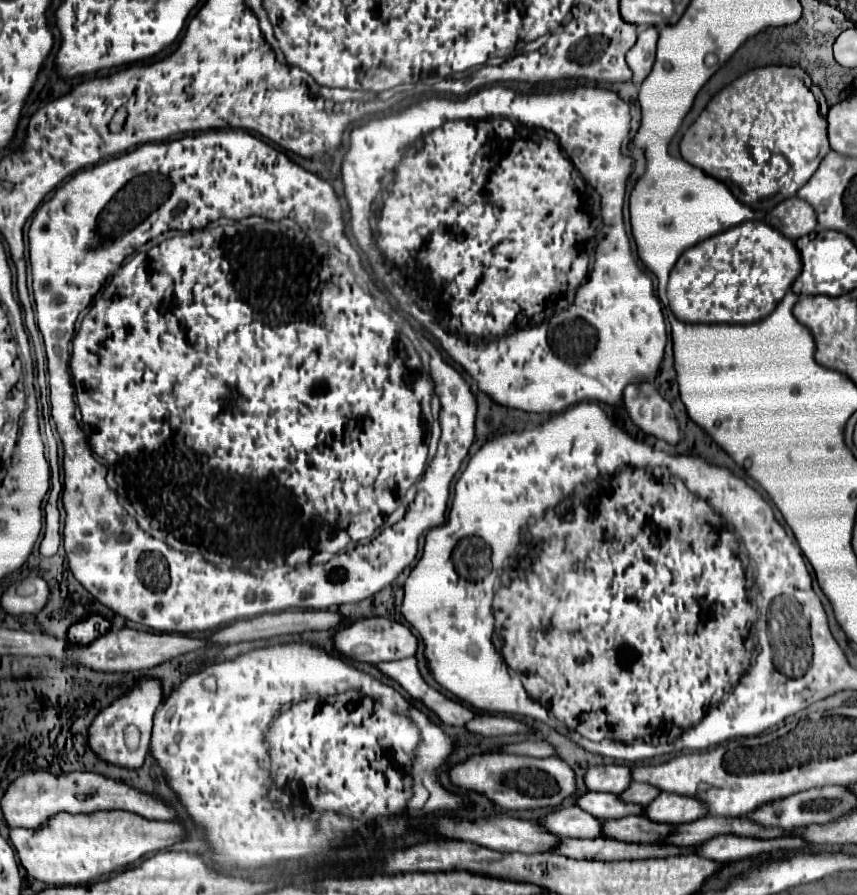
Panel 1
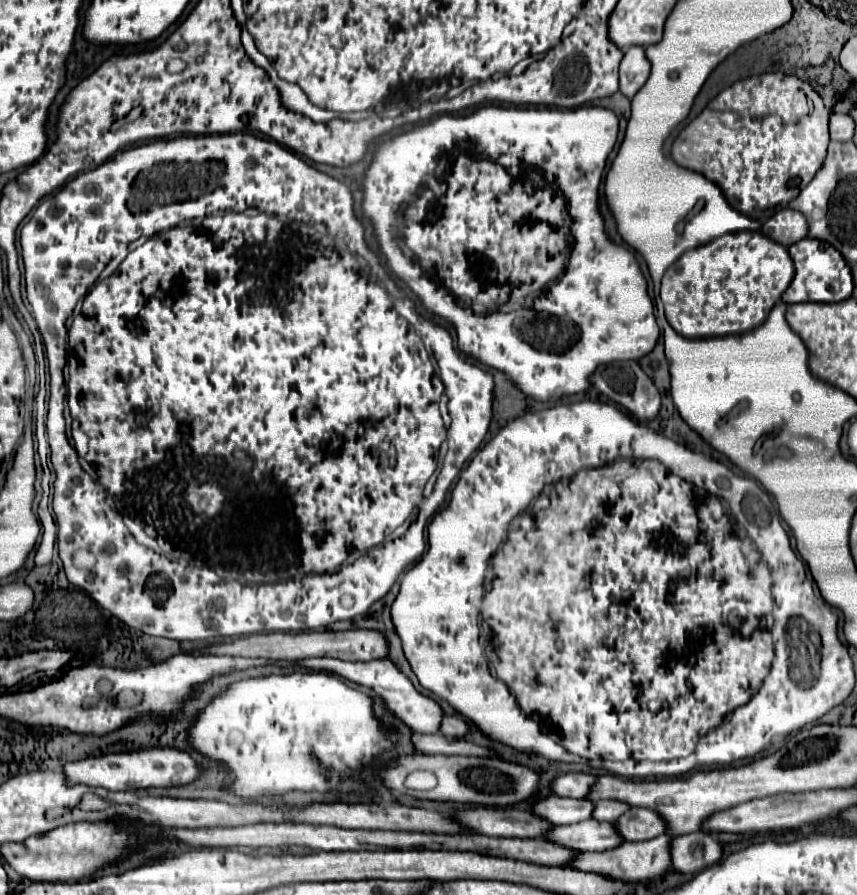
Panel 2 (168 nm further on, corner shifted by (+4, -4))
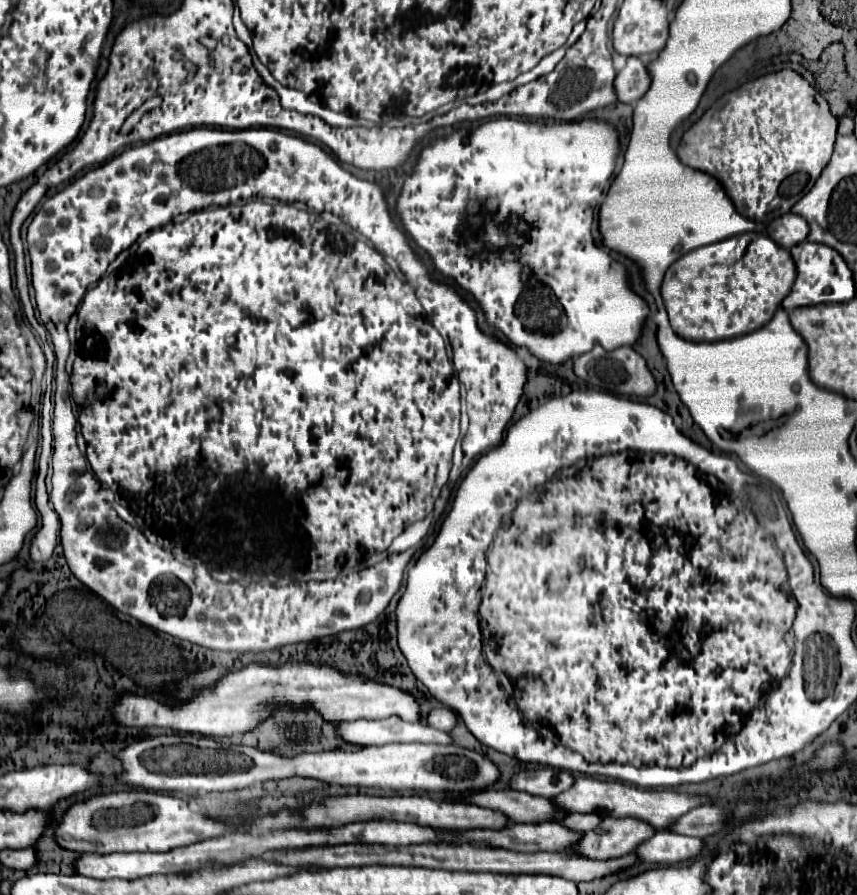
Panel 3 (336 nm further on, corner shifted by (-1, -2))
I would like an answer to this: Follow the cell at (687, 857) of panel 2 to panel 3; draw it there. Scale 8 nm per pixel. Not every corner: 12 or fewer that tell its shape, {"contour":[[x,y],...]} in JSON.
{"contour":[[657,831],[635,855],[645,863],[675,865],[703,849],[701,839]]}

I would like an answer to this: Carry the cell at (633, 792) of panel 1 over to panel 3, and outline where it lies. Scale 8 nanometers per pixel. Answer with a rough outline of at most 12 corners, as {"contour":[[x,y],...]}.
{"contour":[[567,815],[563,827],[585,833],[595,829],[601,815]]}

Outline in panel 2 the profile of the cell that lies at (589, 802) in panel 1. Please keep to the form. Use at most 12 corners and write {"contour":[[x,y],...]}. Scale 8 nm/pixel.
{"contour":[[546,797],[532,811],[552,825],[592,817],[590,799]]}

